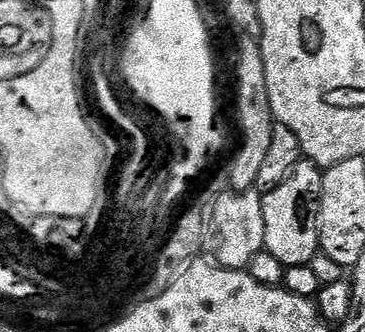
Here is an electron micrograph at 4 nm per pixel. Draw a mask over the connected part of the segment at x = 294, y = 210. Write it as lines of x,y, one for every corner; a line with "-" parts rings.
303,161
279,187
271,187
262,195
264,205
264,248
276,261
286,268
296,265
310,265
319,254
318,210
322,192
323,168
318,164

